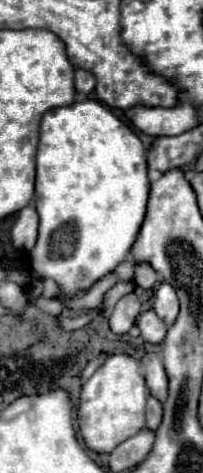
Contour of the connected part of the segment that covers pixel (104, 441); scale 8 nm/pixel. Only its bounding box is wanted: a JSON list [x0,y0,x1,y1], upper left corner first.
[78,355,150,453]

